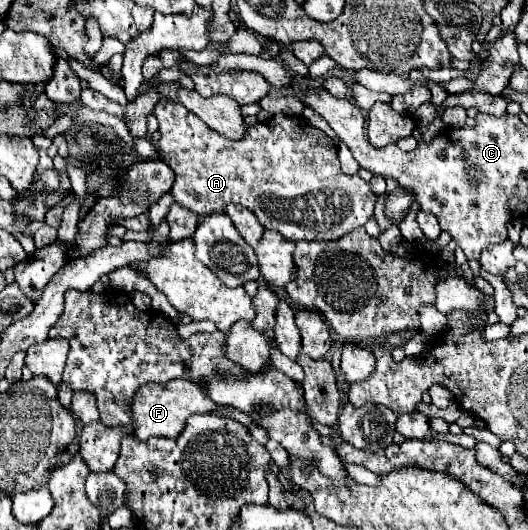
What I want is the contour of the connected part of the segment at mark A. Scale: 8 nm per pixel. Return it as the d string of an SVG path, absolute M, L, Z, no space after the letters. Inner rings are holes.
M160 100L154 108L154 116L158 118L158 156L174 170L176 182L170 190L176 204L200 214L208 216L210 212L224 212L226 204L240 204L250 208L258 222L286 236L290 242L300 240L338 240L352 230L362 228L374 214L376 196L370 190L368 182L360 176L348 176L340 170L338 148L332 138L328 138L322 130L310 126L306 118L290 118L284 114L276 114L266 122L258 122L248 128L246 140L230 142L218 132L210 130L194 112L186 110L182 104L172 100Z

